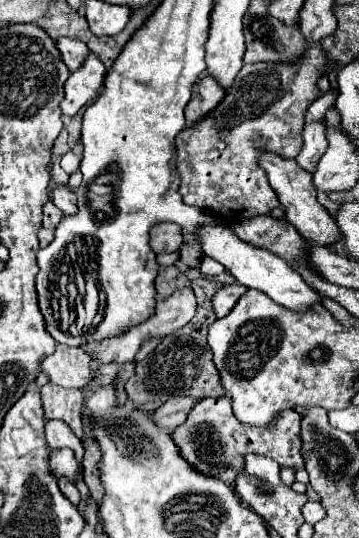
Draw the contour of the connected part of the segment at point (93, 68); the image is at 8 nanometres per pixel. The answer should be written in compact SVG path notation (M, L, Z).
M90 53L86 63L78 71L70 73L64 85L66 97L60 103L62 113L66 117L74 117L84 105L94 101L104 87L104 75L106 75L104 65L94 53Z

